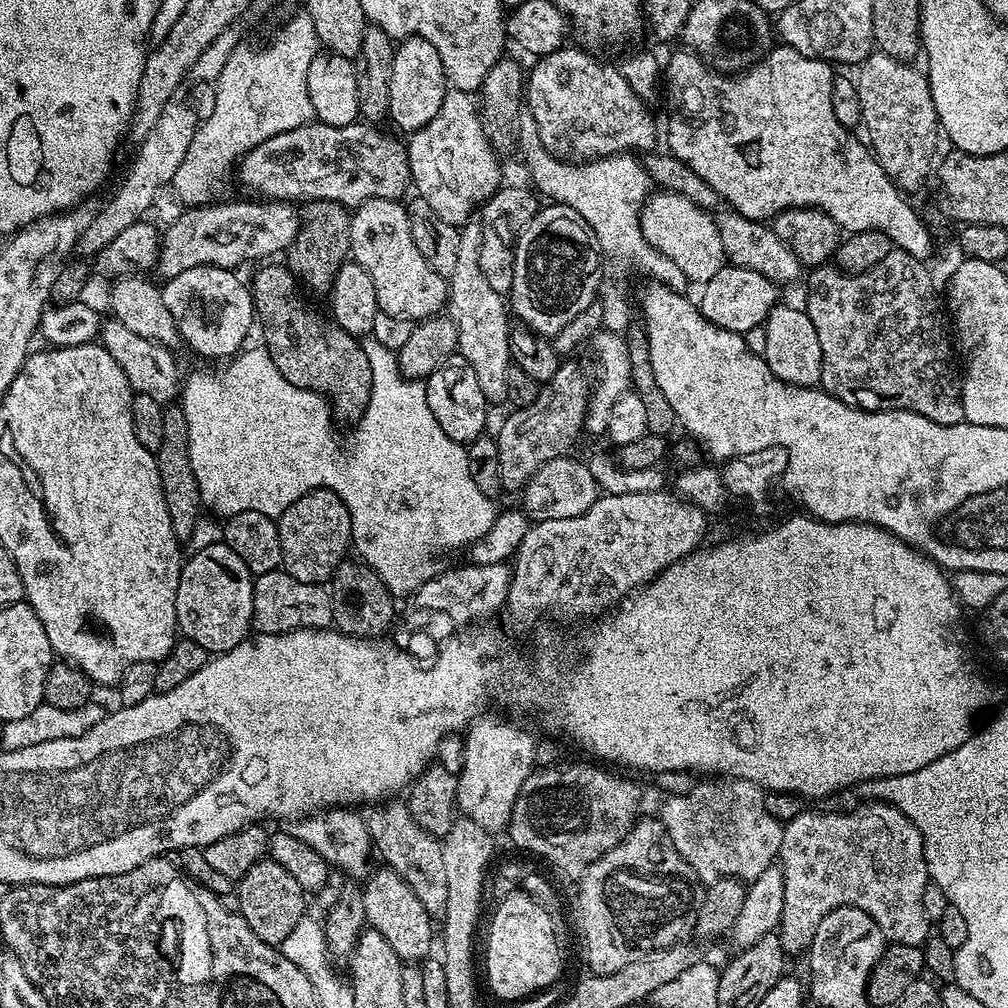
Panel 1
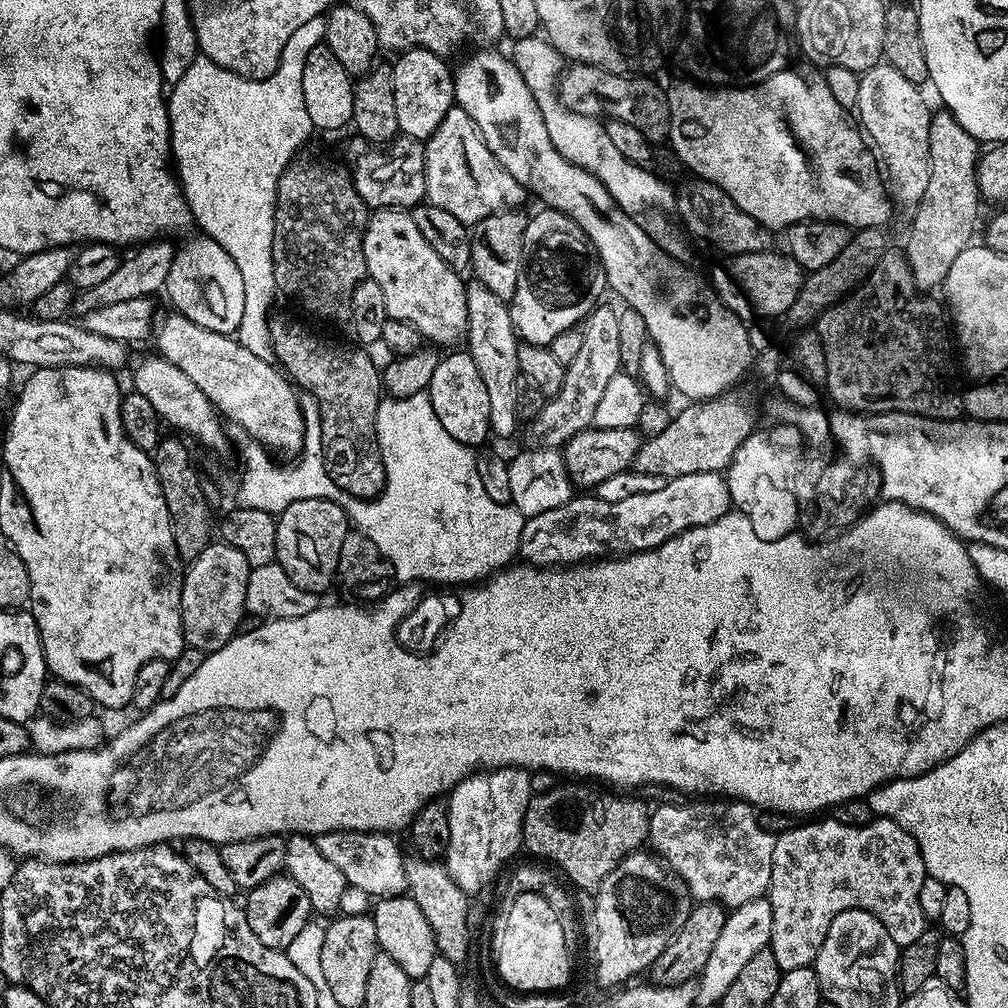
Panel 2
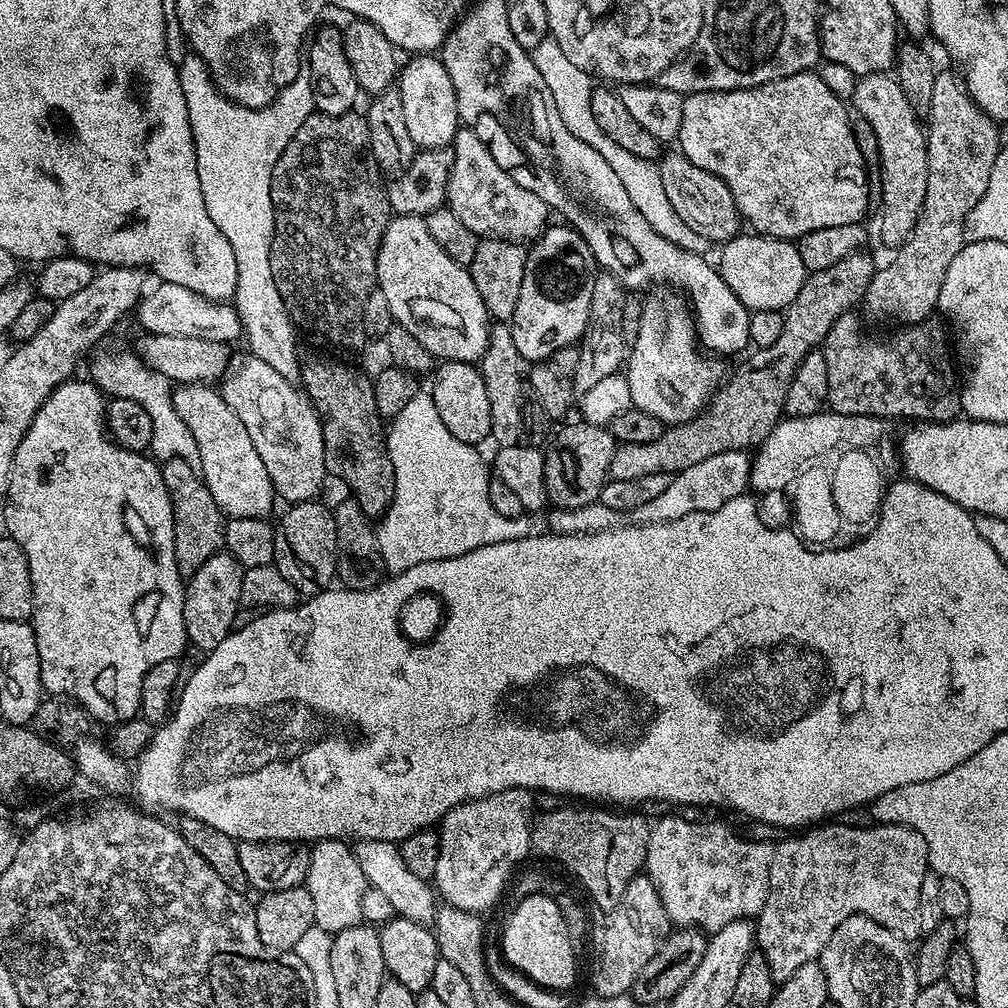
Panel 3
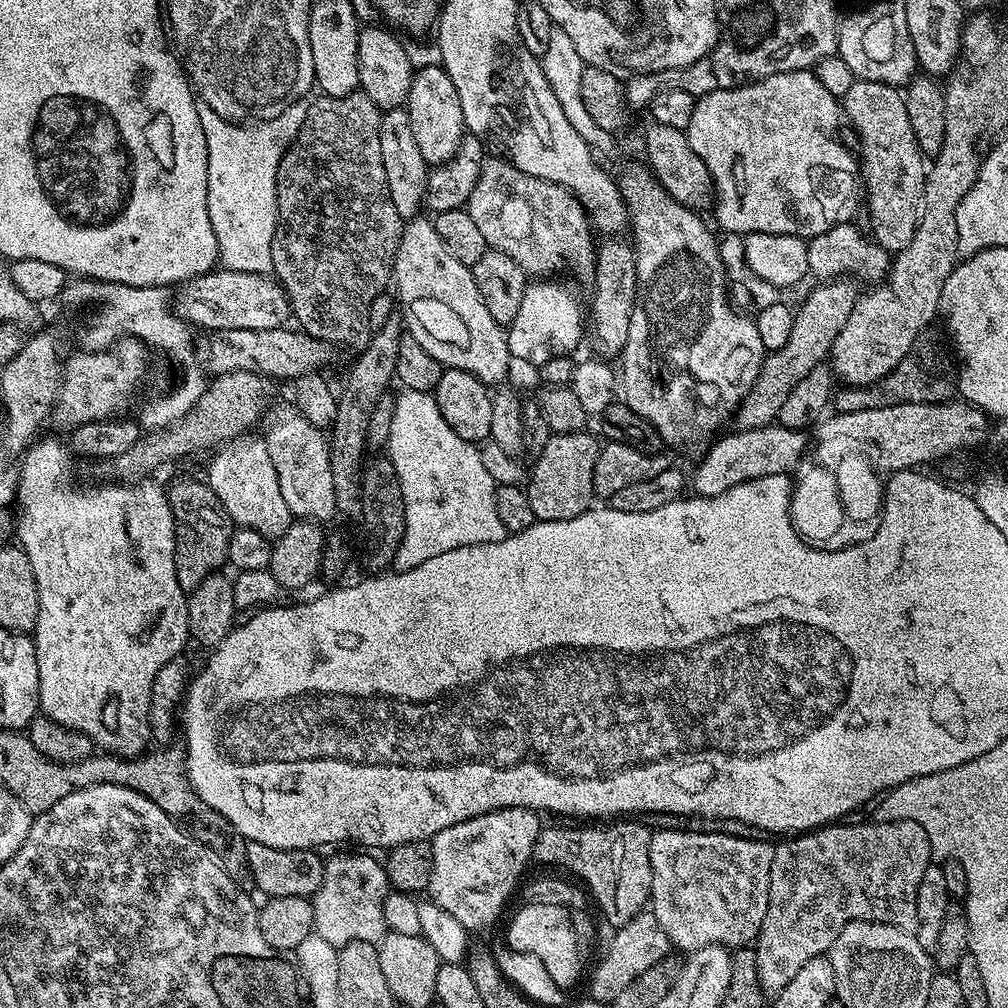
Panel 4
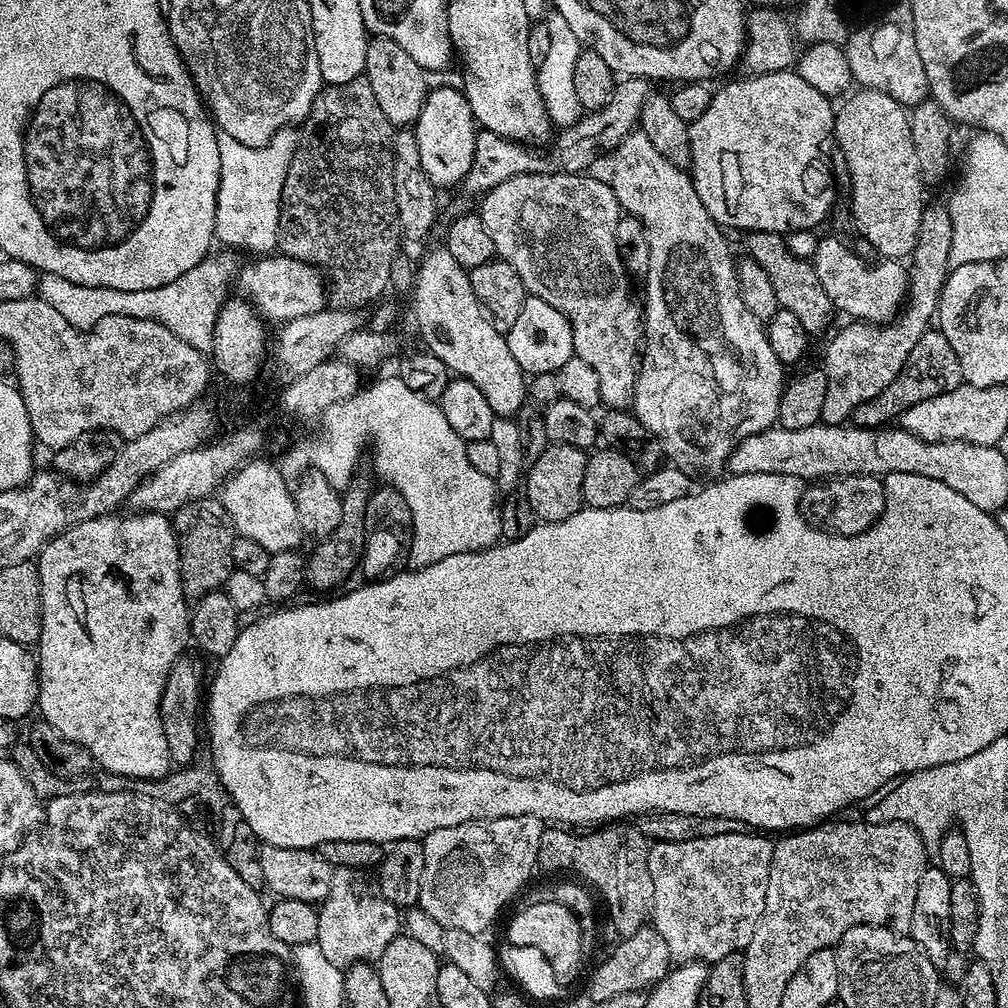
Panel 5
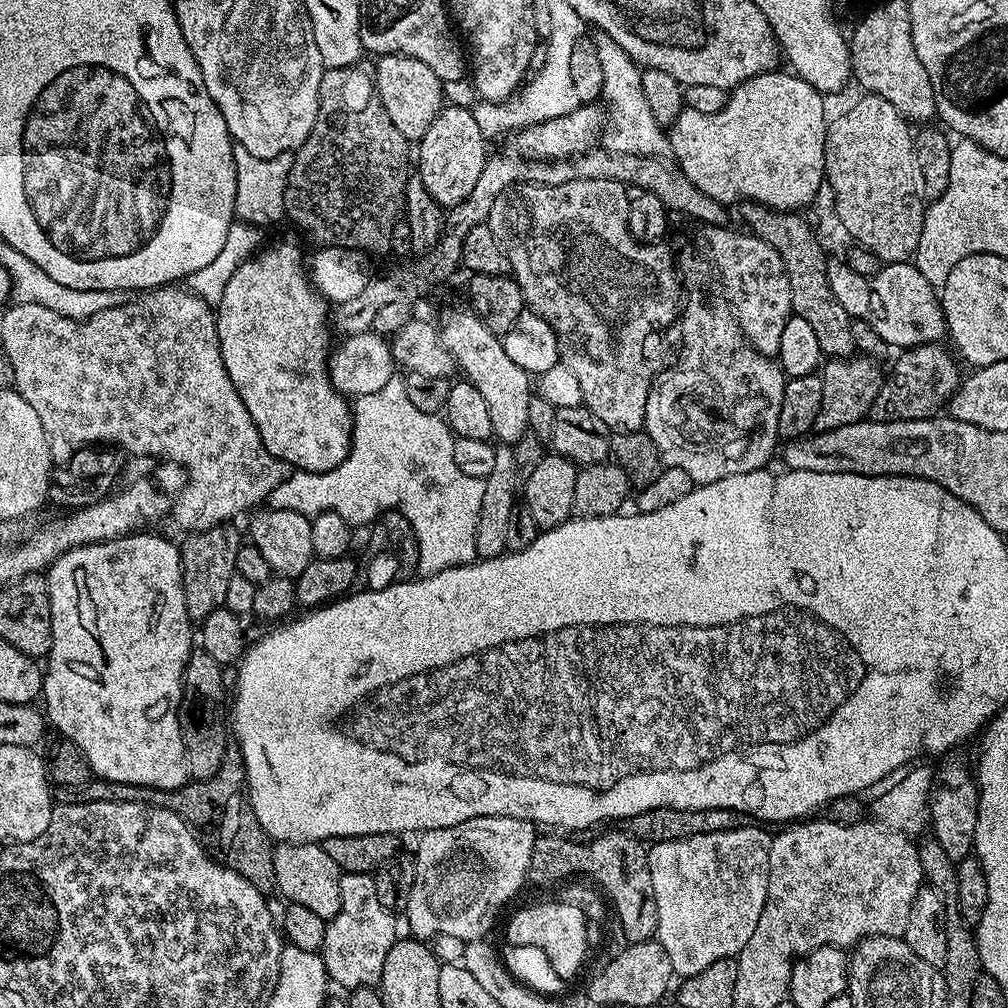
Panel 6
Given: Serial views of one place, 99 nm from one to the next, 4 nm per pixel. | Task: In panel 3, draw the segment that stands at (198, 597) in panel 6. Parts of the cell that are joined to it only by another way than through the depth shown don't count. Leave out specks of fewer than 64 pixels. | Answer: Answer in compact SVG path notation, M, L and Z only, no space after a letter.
M182 458L163 461L160 469L162 482L166 482L168 497L174 514L174 558L182 578L194 575L216 552L224 548L224 511L214 502L214 494L204 484L204 478Z

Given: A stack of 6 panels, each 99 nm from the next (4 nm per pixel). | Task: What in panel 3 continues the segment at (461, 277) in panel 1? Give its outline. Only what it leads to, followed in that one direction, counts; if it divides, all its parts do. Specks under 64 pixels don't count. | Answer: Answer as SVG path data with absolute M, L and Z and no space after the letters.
M504 322L491 325L486 354L478 362L482 378L486 382L486 394L490 397L491 439L497 445L521 443L522 406L526 399L526 361L514 346L511 327Z

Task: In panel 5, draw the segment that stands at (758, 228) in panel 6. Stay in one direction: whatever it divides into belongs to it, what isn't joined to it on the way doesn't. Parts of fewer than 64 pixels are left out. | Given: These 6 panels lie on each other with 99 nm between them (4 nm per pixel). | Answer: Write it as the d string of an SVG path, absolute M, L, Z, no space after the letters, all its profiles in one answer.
M750 232L747 233L746 240L747 255L756 260L762 270L766 270L770 286L774 286L777 305L790 310L790 314L795 314L798 322L806 326L808 333L826 331L828 323L834 317L834 309L830 298L826 298L826 290L822 290L822 282L818 282L818 274L814 274L811 259L796 257L788 248L787 239L779 232Z

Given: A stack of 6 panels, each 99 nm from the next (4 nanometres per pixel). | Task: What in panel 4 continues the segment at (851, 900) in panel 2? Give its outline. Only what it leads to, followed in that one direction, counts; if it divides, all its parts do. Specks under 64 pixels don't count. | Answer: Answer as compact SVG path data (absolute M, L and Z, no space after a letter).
M876 820L872 824L833 822L823 828L793 835L785 844L777 843L770 862L770 890L766 918L756 935L758 982L765 997L775 998L794 979L794 974L810 958L825 955L842 930L855 920L876 920L912 932L918 918L918 885L934 857L930 838L918 822Z

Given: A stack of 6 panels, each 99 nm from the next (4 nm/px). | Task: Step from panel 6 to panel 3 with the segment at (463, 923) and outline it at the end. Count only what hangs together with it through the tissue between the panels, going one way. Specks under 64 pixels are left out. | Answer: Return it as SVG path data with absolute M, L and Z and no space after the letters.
M511 788L510 790L495 792L489 796L483 796L477 800L467 800L465 804L459 804L457 808L451 808L451 810L444 815L444 819L441 820L438 825L438 831L440 833L440 853L438 854L438 870L434 877L434 888L442 897L445 905L457 908L458 910L484 914L484 911L486 911L487 908L492 908L499 902L500 895L505 895L506 889L509 887L510 881L513 879L514 873L512 874L512 871L515 870L516 864L522 863L524 855L529 855L530 852L530 845L532 843L532 822L534 819L534 811L532 812L532 799L534 799L534 796L529 789Z

